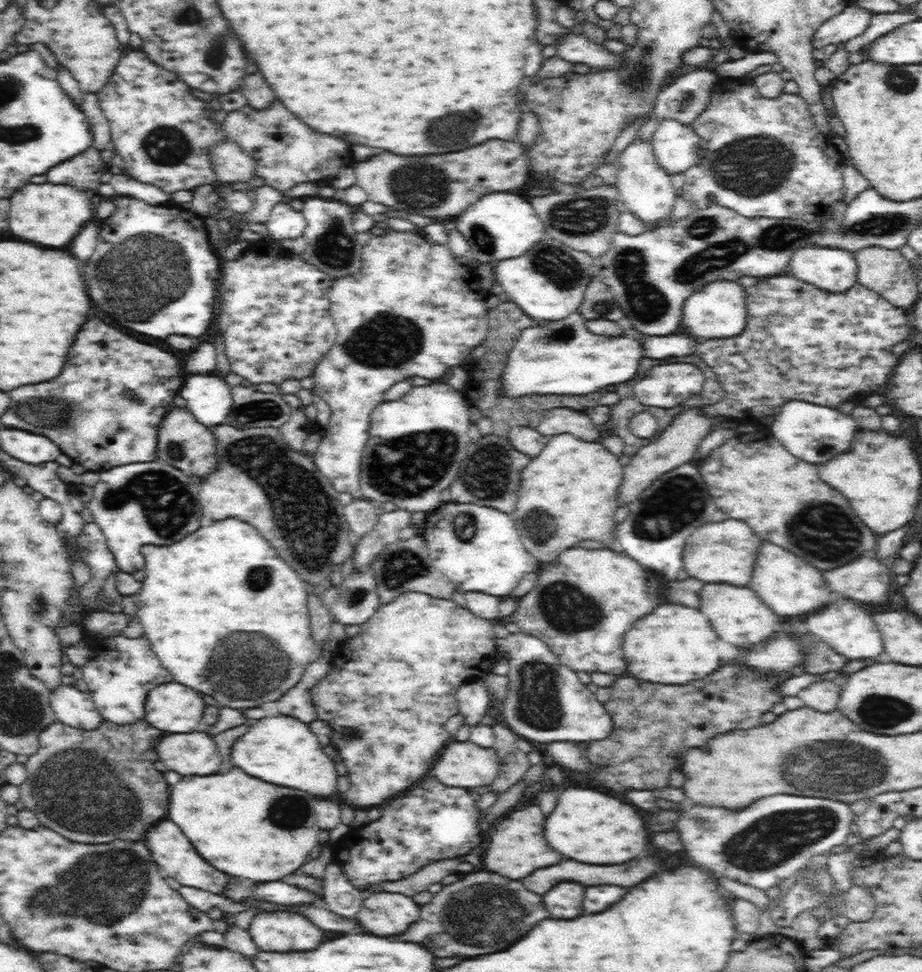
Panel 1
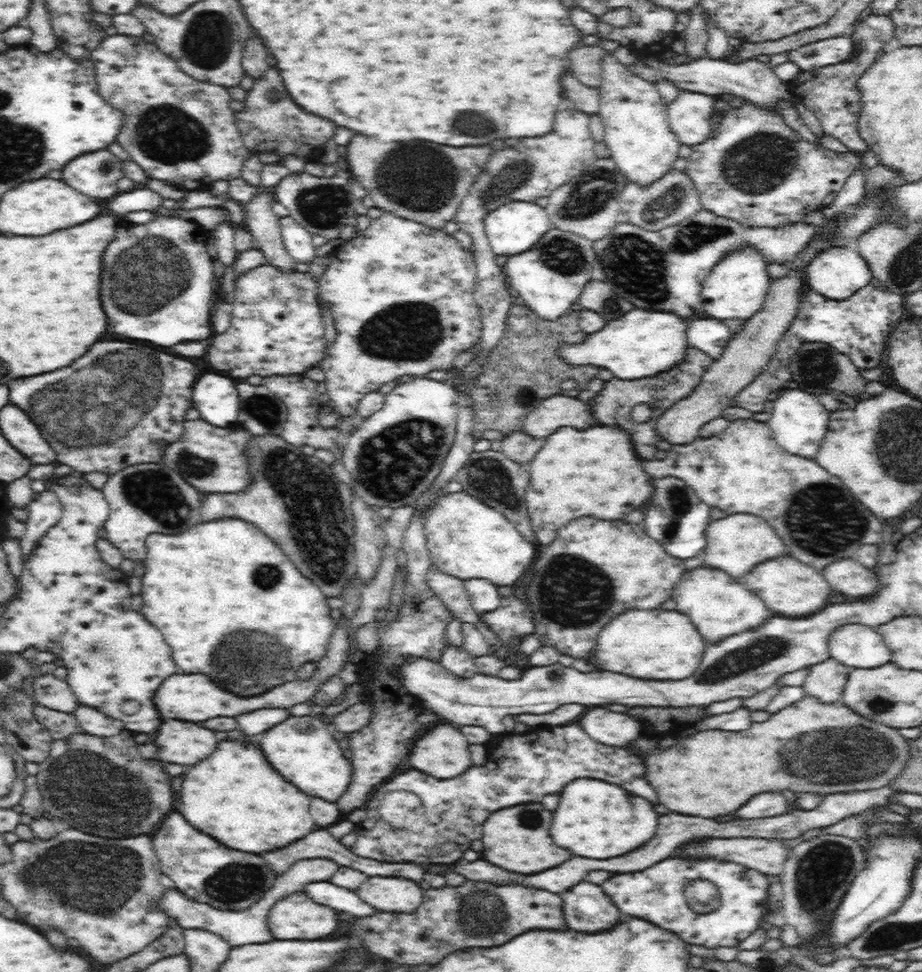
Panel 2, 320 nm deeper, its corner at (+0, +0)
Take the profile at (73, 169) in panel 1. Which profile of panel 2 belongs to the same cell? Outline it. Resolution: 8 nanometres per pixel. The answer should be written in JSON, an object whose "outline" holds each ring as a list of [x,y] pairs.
{"outline":[[[98,150],[92,154],[84,154],[74,158],[64,166],[62,180],[68,186],[90,198],[112,198],[118,194],[116,182],[122,178],[120,160],[108,150]]]}

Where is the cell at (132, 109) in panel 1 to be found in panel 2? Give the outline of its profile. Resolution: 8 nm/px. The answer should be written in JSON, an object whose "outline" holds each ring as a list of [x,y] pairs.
{"outline":[[[106,36],[92,51],[91,64],[99,93],[124,117],[118,132],[118,144],[136,164],[142,166],[146,176],[170,182],[172,186],[182,186],[186,192],[196,190],[194,184],[205,188],[216,180],[229,181],[240,176],[242,164],[250,151],[244,146],[236,126],[235,111],[230,109],[231,98],[226,88],[213,82],[196,80],[154,44],[135,36]]]}

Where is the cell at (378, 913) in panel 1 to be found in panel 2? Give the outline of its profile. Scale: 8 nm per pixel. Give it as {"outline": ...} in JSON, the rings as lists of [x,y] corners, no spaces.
{"outline":[[[370,878],[366,880],[360,890],[356,890],[362,902],[372,906],[378,912],[404,912],[410,914],[420,906],[422,890],[402,878]]]}

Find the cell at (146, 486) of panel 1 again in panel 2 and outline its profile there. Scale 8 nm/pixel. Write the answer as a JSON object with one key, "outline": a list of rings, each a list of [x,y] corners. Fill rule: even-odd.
{"outline":[[[164,462],[162,464],[146,463],[142,466],[127,466],[109,475],[100,490],[110,504],[110,512],[103,526],[107,539],[123,552],[124,557],[137,562],[146,556],[144,540],[150,534],[176,536],[176,534],[184,534],[194,524],[202,522],[200,520],[202,516],[198,512],[202,492],[198,492],[188,482],[184,482],[180,473],[168,468]],[[126,484],[136,484],[134,486],[136,498],[130,500],[130,496],[126,494]]]}

